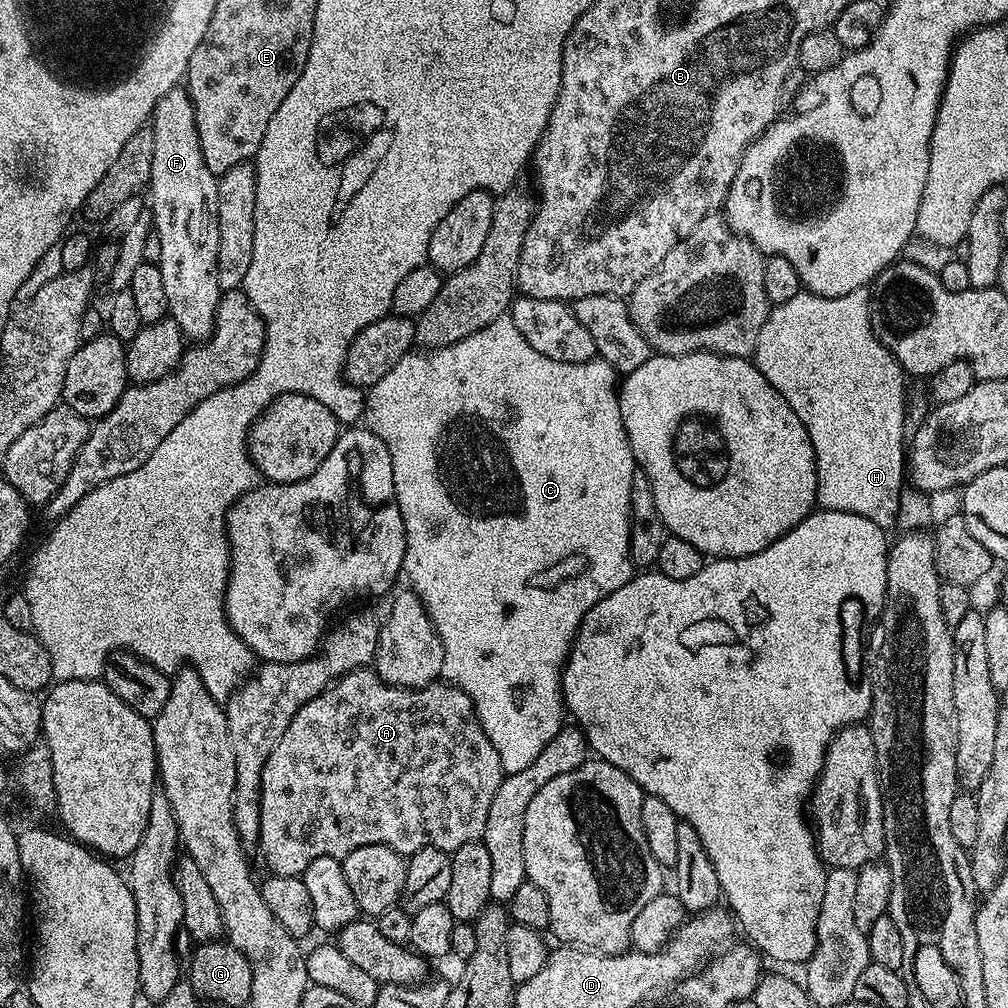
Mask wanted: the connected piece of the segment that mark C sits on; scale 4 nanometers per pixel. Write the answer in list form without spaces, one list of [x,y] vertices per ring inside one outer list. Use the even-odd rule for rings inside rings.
[[[511,315],[499,316],[490,326],[470,334],[470,338],[462,338],[462,342],[454,342],[445,348],[434,348],[431,350],[413,350],[405,354],[383,378],[378,378],[378,382],[373,388],[367,389],[364,402],[363,423],[378,438],[384,440],[384,445],[390,450],[390,462],[394,470],[394,490],[396,491],[396,505],[402,514],[402,522],[406,526],[406,554],[404,555],[403,575],[408,575],[411,591],[415,592],[426,606],[428,617],[432,619],[432,624],[436,627],[436,633],[442,638],[442,650],[444,651],[444,675],[443,679],[447,683],[454,684],[461,688],[467,696],[472,699],[472,705],[476,708],[476,717],[486,734],[490,738],[490,746],[498,750],[498,758],[502,762],[505,773],[518,774],[521,768],[530,766],[542,750],[546,750],[546,742],[554,738],[560,729],[566,724],[566,709],[564,706],[564,690],[562,687],[562,677],[564,665],[568,663],[568,654],[572,651],[572,642],[576,638],[576,632],[580,628],[582,618],[597,604],[602,597],[618,590],[618,586],[626,586],[626,582],[634,575],[634,565],[630,554],[630,530],[632,529],[632,511],[630,510],[630,482],[638,470],[638,465],[632,447],[628,441],[628,435],[622,422],[622,410],[620,409],[620,398],[618,395],[618,373],[610,362],[602,359],[587,360],[581,364],[571,364],[570,362],[554,362],[554,358],[546,358],[546,354],[538,354],[522,334],[518,334],[518,326],[514,326]]]

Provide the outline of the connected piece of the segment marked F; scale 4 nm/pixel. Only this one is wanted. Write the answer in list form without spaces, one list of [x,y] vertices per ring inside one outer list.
[[[187,87],[172,88],[158,101],[150,117],[150,127],[154,134],[154,163],[150,166],[146,196],[150,201],[154,234],[160,240],[158,263],[166,289],[168,316],[178,322],[189,341],[203,342],[212,333],[222,295],[218,282],[218,177],[206,166],[206,158],[202,154],[198,138],[196,111],[192,99],[188,97]]]

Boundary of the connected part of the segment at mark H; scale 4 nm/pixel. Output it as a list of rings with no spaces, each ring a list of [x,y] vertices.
[[[802,290],[790,302],[775,305],[762,330],[758,330],[754,363],[806,426],[816,459],[817,505],[862,514],[878,527],[892,530],[897,527],[900,495],[906,488],[906,373],[896,359],[888,360],[888,352],[880,352],[880,344],[832,336],[832,301],[833,298]]]

